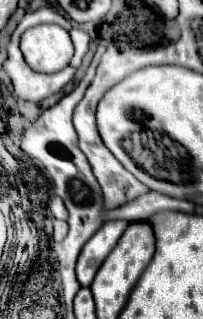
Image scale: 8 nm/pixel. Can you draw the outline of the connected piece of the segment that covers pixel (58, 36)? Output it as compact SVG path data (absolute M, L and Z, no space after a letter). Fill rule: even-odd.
M41 24L29 28L21 36L21 52L35 72L59 72L73 58L73 40L69 32L57 24Z

